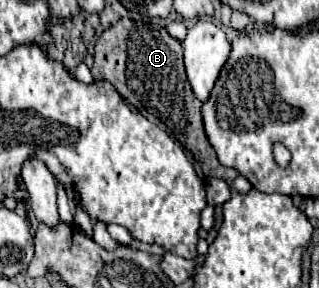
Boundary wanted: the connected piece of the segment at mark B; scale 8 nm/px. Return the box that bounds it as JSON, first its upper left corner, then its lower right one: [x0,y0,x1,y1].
[91,19,237,183]

